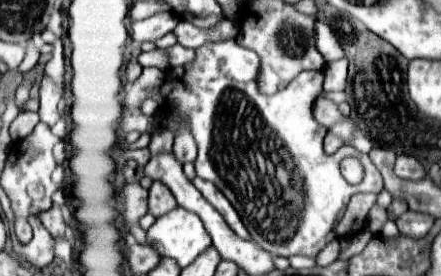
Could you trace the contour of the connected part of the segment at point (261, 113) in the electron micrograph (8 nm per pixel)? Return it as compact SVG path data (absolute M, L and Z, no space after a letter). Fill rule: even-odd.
M235 39L207 41L195 49L195 59L191 63L167 71L165 83L169 83L169 95L161 107L159 123L171 133L177 133L177 123L187 121L189 131L199 147L199 157L195 161L197 175L215 183L215 187L231 201L247 231L251 233L251 239L261 249L281 257L315 257L329 241L335 239L335 223L341 211L347 207L351 195L361 191L379 193L383 189L383 177L369 155L363 155L353 147L341 147L335 155L327 155L323 151L325 127L313 117L313 103L323 91L323 71L303 71L285 89L265 95L257 81L259 63L261 61L257 53L239 45ZM345 157L357 157L363 163L365 179L359 185L349 185L343 179L339 163Z

